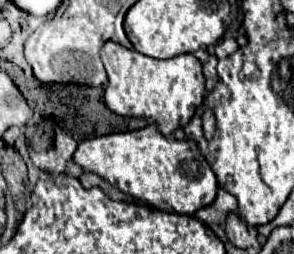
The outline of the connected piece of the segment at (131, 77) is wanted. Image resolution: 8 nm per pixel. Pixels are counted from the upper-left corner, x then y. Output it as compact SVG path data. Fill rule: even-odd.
M108 41L102 47L100 57L108 73L108 87L104 91L106 107L116 115L152 119L162 135L170 135L178 127L186 127L204 101L202 63L194 55L178 55L160 61Z

